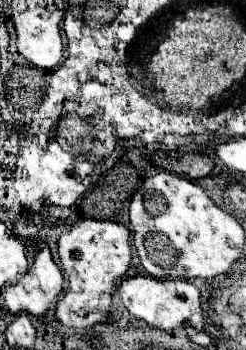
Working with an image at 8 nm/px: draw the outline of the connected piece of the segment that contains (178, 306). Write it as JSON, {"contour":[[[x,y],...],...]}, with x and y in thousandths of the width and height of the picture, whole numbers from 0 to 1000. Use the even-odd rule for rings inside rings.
{"contour":[[[557,786],[484,814],[484,843],[500,871],[533,900],[581,911],[589,923],[646,940],[720,940],[752,923],[776,923],[801,946],[833,940],[825,883],[817,883],[817,837],[793,814],[744,797],[622,797],[606,786]]]}

